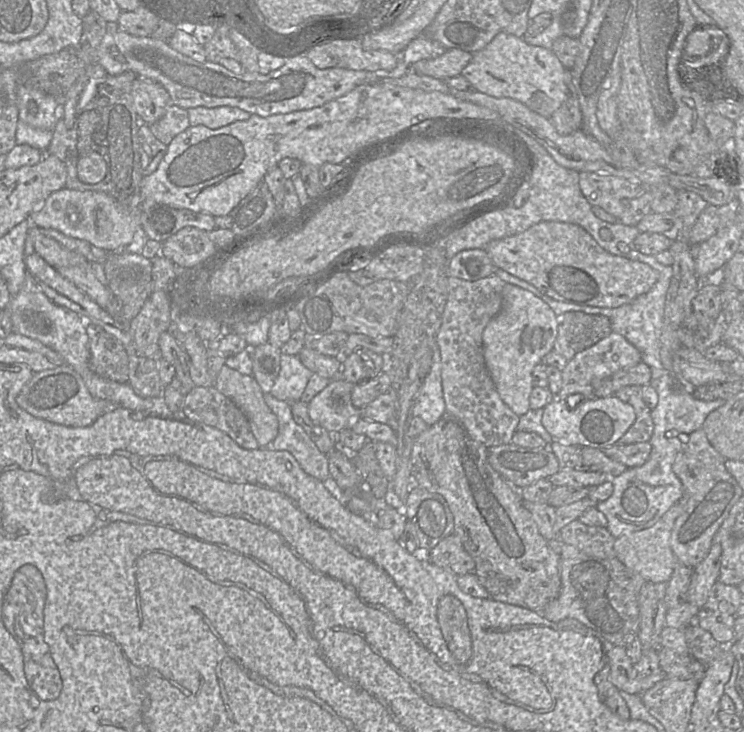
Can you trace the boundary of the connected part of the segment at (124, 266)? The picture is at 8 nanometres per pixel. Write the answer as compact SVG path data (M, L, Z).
M108 253L103 263L108 286L121 303L120 322L130 326L153 291L152 260L141 253Z

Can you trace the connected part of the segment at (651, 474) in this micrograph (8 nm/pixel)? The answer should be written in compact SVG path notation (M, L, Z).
M665 374L650 384L658 394L658 404L651 410L654 423L649 459L640 467L627 468L622 474L610 477L613 485L611 496L595 506L607 518L607 529L616 539L624 534L652 527L661 516L683 497L683 485L674 474L672 465L684 440L702 428L706 417L726 400L703 401L696 399L692 389L675 375Z

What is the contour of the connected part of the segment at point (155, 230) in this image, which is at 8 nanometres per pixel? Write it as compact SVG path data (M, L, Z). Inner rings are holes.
M156 204L141 214L141 226L148 239L163 243L184 227L205 232L216 229L214 216Z

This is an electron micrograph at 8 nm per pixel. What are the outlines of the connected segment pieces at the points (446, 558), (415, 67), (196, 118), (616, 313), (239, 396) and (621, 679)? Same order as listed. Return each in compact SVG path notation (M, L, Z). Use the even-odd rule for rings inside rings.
M454 534L444 538L430 550L427 559L435 566L448 569L457 576L474 573L475 570L473 558Z
M447 49L445 53L436 58L417 61L408 68L407 73L445 80L460 75L471 59L472 54L470 52L460 49Z
M195 107L187 110L190 126L203 125L209 129L219 129L236 121L248 120L250 113L237 107L215 108Z
M644 260L644 262L642 263L649 265L651 268L659 273L659 278L657 282L647 293L637 297L632 302L624 304L617 308L599 308L560 302L542 294L533 285L509 274L503 269L497 269L496 275L500 277L505 283L512 284L531 292L534 296L541 299L545 304L547 304L556 316L563 315L567 312L582 312L585 314L602 315L609 318L612 331L625 337L632 345L634 345L639 350L642 356L642 362L644 362L648 366L663 369L662 363L659 358L659 340L664 320L666 294L673 275L673 268L672 266L666 266L659 263L658 261L656 263L652 260L650 260L650 263L646 260Z
M223 365L214 387L245 414L259 448L270 446L278 434L279 422L266 404L264 393L253 375L243 375Z
M613 647L609 650L608 665L610 666L609 681L617 690L632 695L642 695L658 682L666 679L663 670L661 674L648 677L639 676L624 647Z

